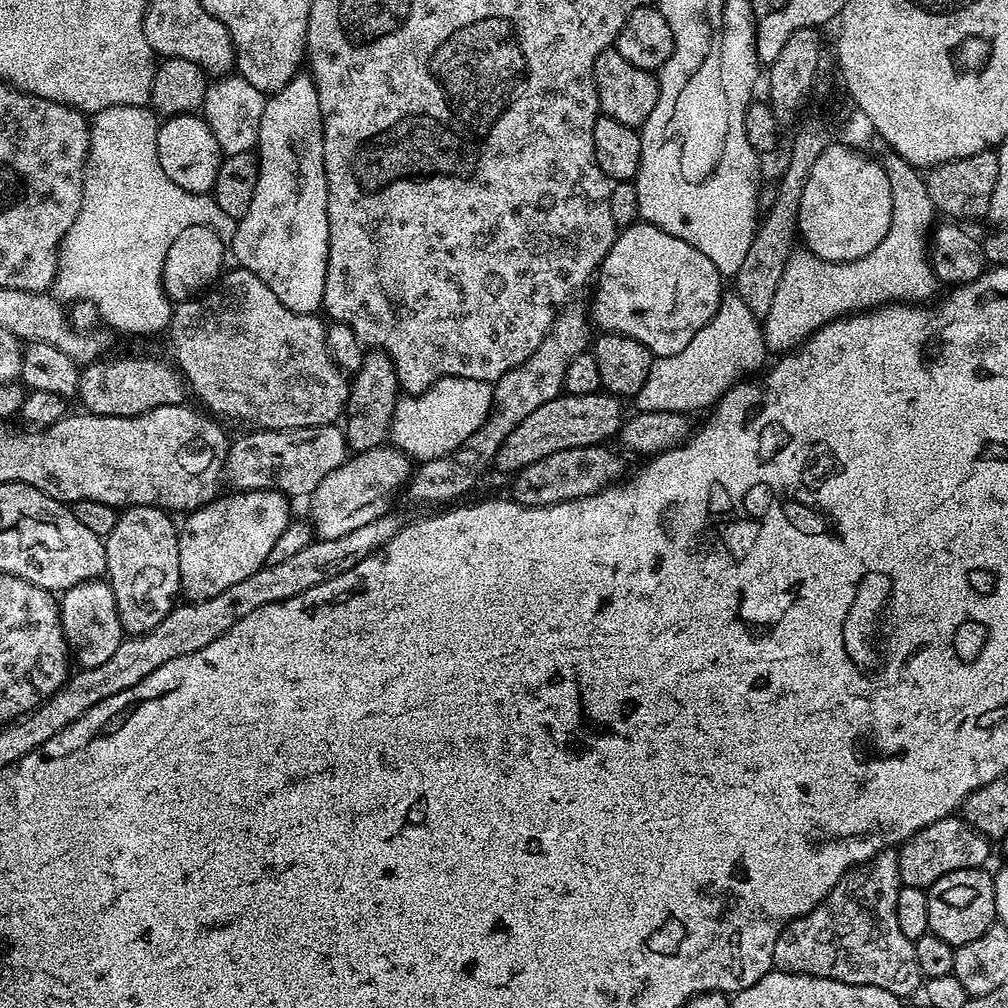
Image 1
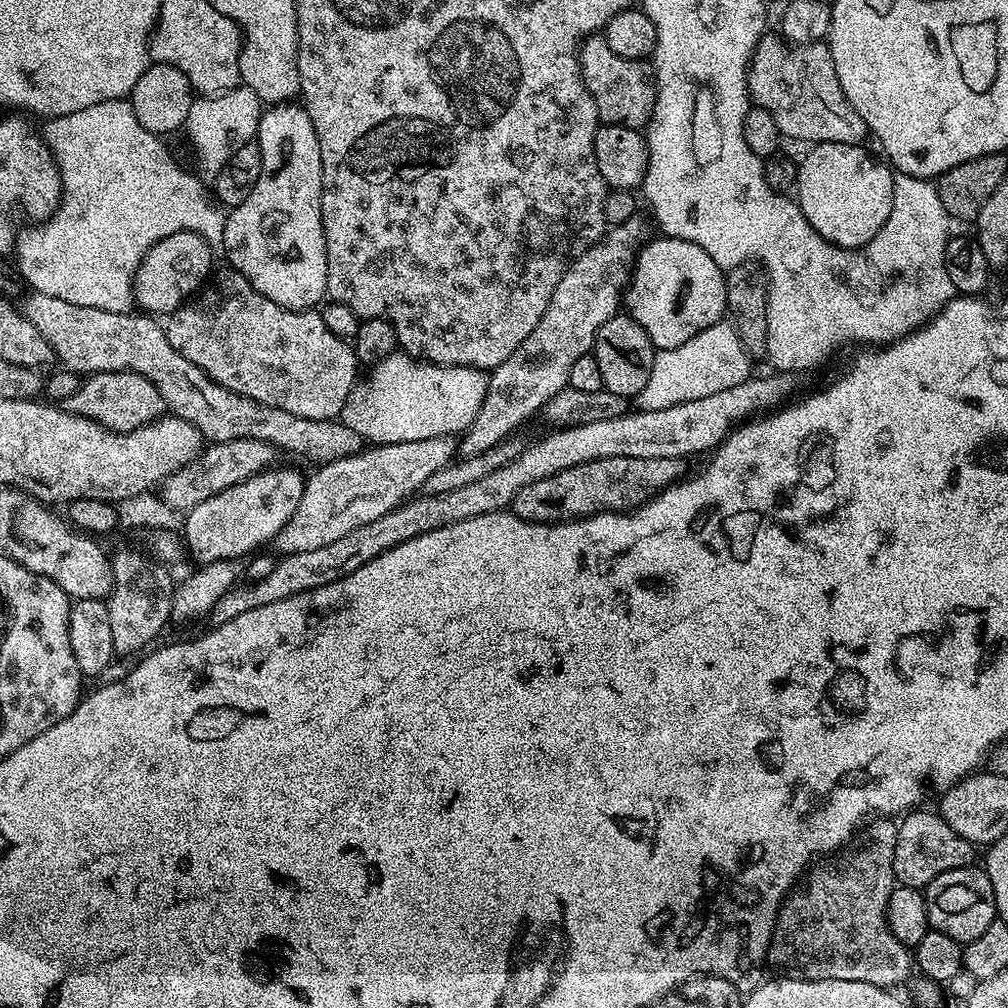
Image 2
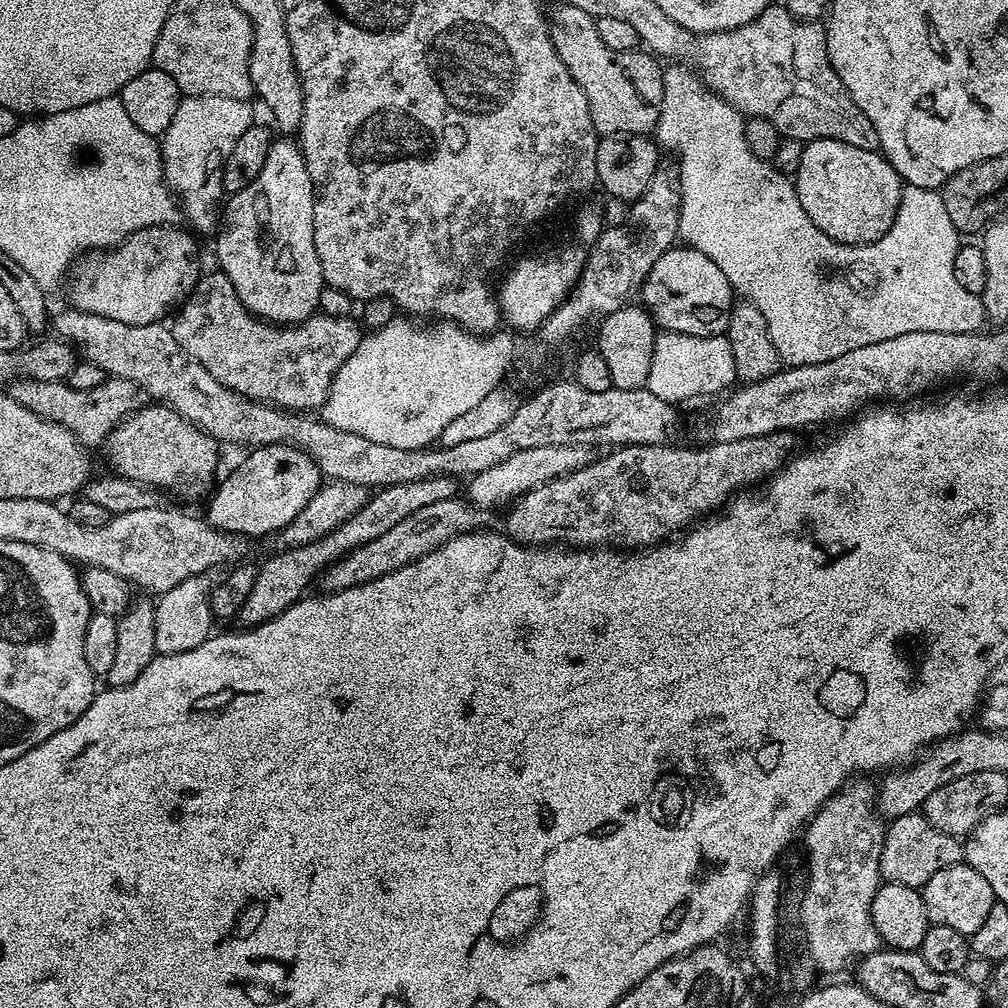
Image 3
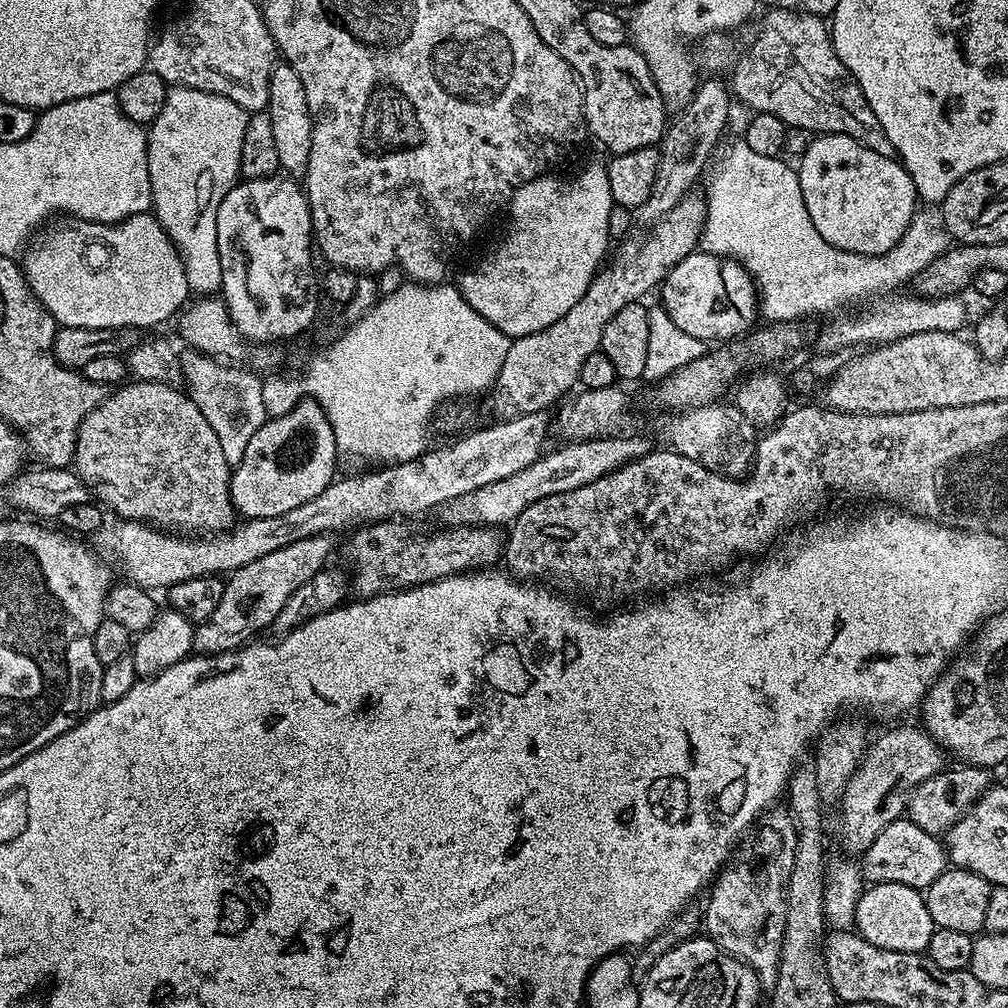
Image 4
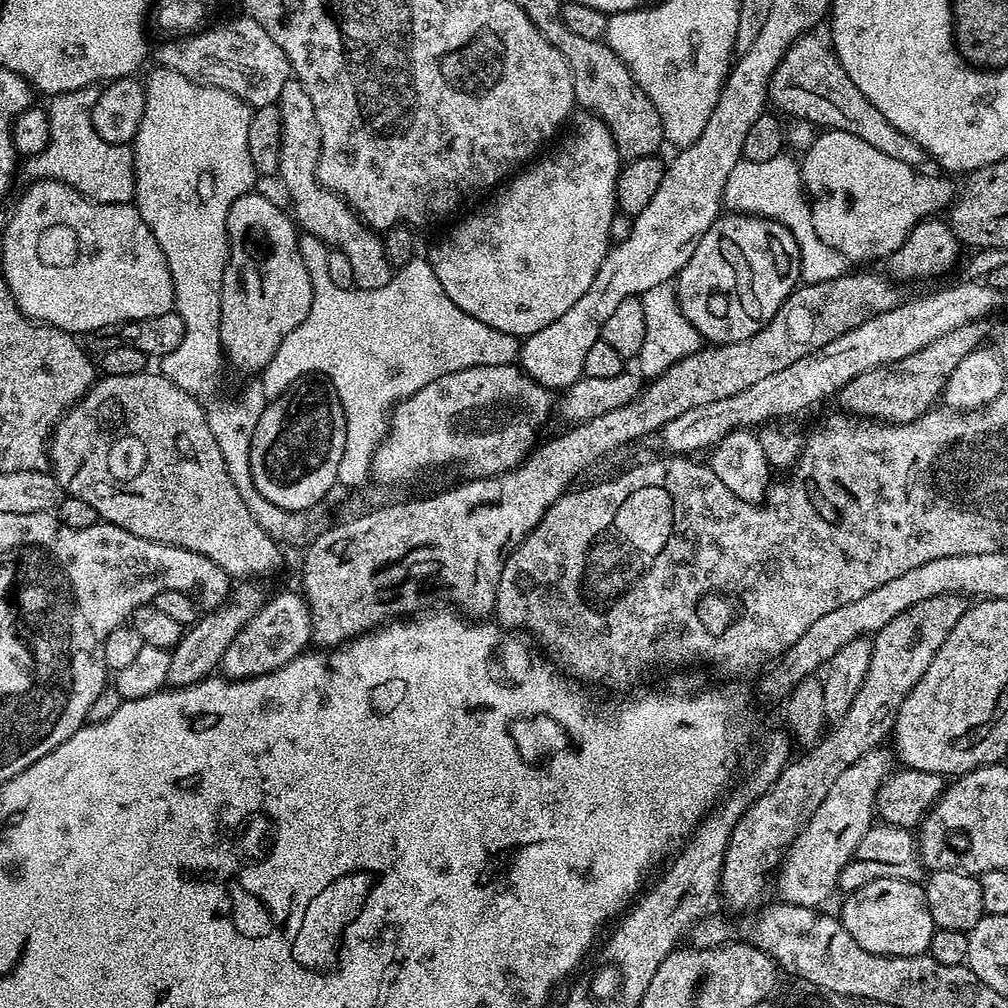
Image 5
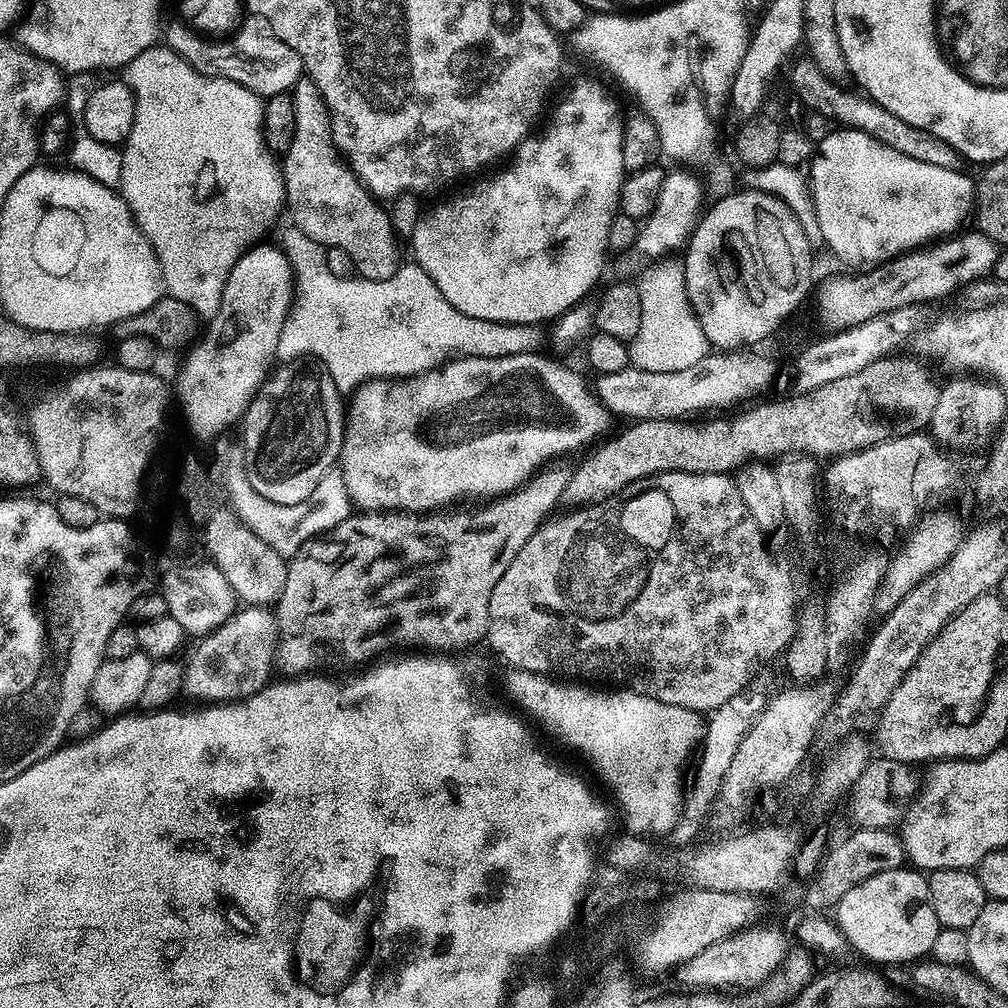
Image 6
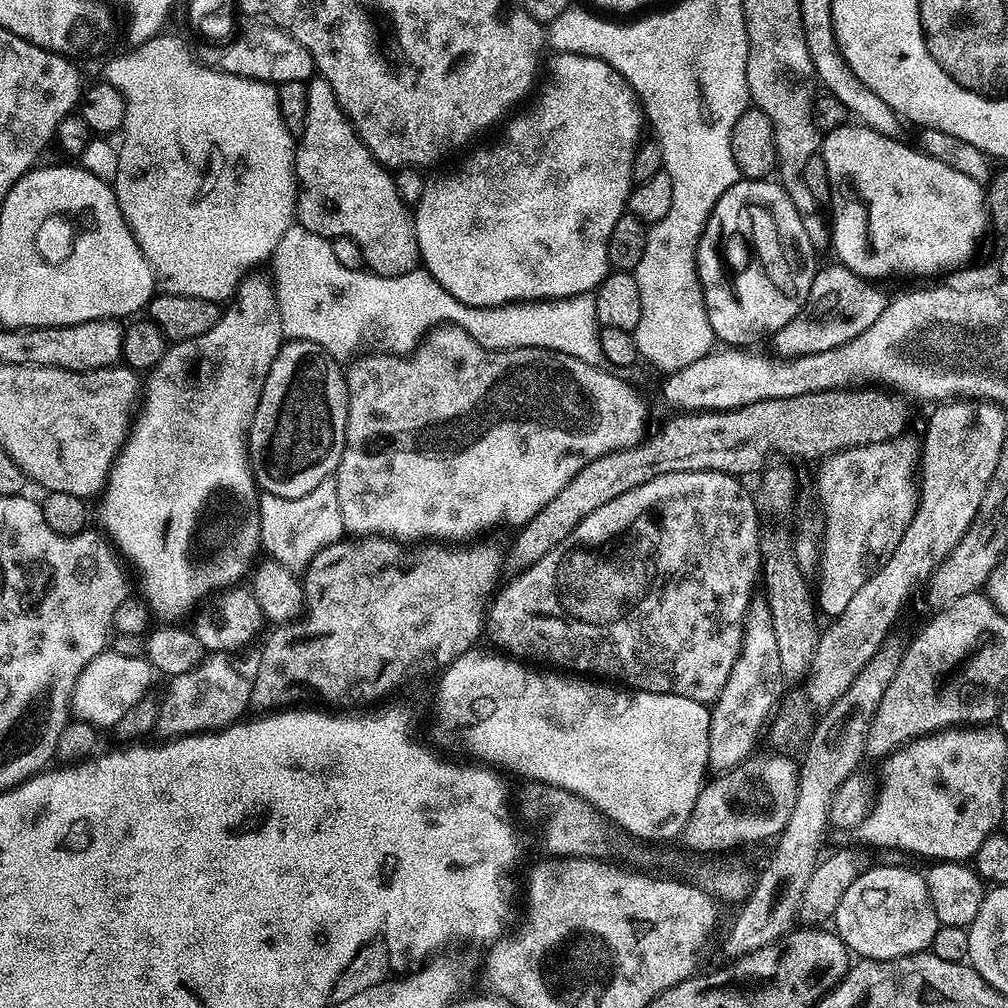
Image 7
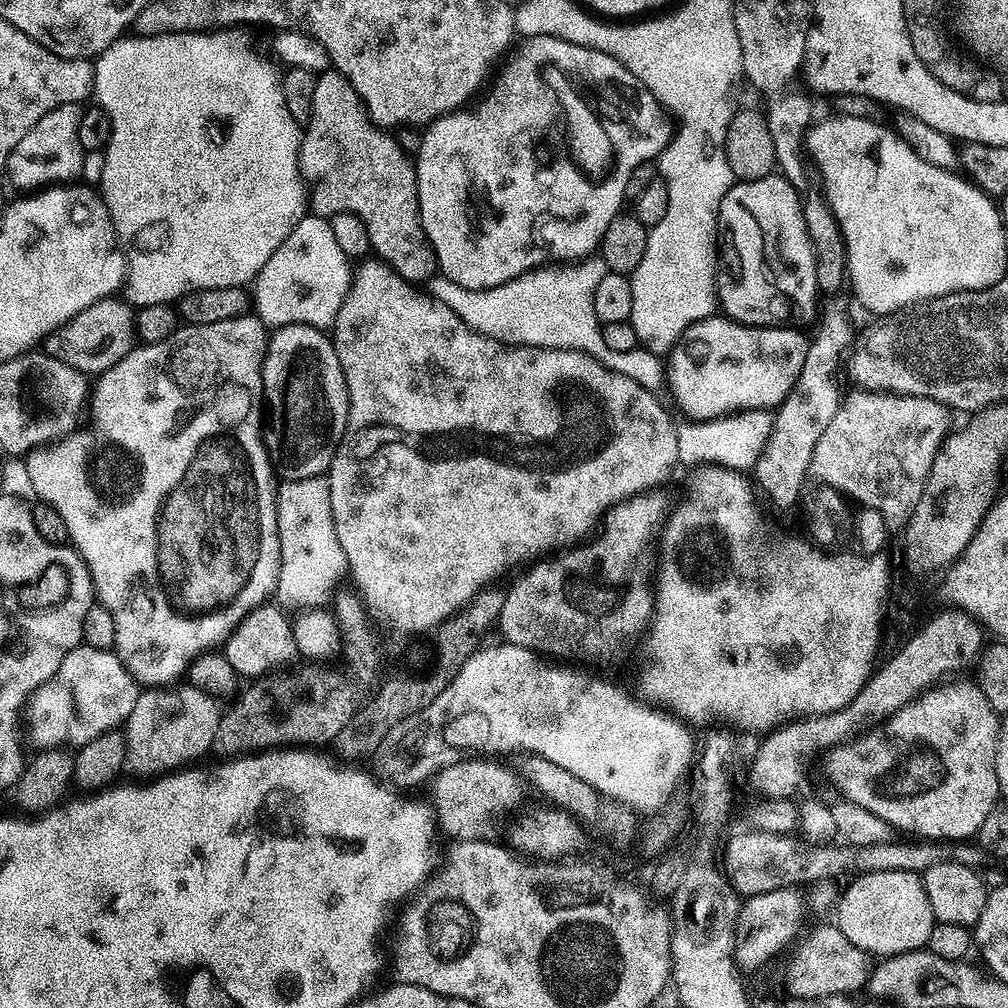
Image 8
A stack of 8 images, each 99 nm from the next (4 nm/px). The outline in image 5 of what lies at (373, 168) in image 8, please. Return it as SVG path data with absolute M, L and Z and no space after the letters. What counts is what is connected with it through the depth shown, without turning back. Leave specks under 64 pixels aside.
M290 78L286 86L282 86L278 107L284 123L278 180L284 183L284 188L292 199L290 212L297 225L305 233L319 238L329 249L346 254L350 267L354 269L357 288L378 290L378 286L386 286L394 269L390 264L390 258L386 256L383 235L376 229L369 228L337 192L321 186L316 176L320 157L320 131L318 118L314 114L314 102L310 102L310 94L306 94L306 90L297 80Z

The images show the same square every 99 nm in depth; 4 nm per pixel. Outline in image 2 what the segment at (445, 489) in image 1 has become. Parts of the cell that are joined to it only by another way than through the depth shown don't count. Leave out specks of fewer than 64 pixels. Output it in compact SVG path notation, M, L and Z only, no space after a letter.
M637 214L622 225L609 227L598 243L590 246L590 250L582 253L577 260L573 260L571 266L564 271L562 282L558 282L550 298L550 306L546 306L546 314L542 314L538 326L534 326L526 342L522 342L522 346L518 346L518 350L514 350L514 354L510 354L506 362L491 369L486 398L468 431L459 437L458 452L461 457L477 456L509 439L519 424L526 423L535 412L537 415L552 398L568 387L570 369L574 367L574 361L591 353L598 330L602 330L603 324L610 322L610 318L614 318L621 311L622 297L628 287L628 281L632 279L632 265L636 263L636 256L641 248L650 239L649 221L644 221L642 216Z

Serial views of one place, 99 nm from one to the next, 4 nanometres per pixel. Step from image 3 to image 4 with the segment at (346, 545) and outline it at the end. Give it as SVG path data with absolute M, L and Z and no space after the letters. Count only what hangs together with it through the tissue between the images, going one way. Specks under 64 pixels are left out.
M331 535L311 536L302 538L302 542L290 542L290 546L282 546L282 550L274 550L271 554L265 554L262 558L254 558L254 562L246 562L246 566L236 568L225 581L225 593L222 600L215 607L205 621L195 625L193 649L201 656L217 656L223 652L233 652L236 648L243 648L259 632L264 632L267 628L271 629L276 623L278 614L282 614L282 606L290 602L290 594L302 586L302 582L310 582L314 574L318 574L329 563L332 556Z

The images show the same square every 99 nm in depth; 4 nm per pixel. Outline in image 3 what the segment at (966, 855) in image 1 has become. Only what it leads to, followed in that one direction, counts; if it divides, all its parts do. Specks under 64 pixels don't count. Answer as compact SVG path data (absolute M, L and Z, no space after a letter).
M919 811L911 812L905 816L897 816L887 825L884 834L884 845L882 846L882 858L880 859L880 879L881 881L889 884L897 884L898 886L910 886L911 888L923 889L926 882L930 882L930 878L934 878L934 874L938 874L938 870L946 870L950 866L961 863L964 860L964 845L957 837L946 834L942 830L938 830L933 826L927 818L924 817Z

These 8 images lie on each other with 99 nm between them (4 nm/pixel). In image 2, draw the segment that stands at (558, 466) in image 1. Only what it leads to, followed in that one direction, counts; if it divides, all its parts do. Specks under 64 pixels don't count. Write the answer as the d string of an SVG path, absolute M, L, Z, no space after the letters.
M602 458L594 462L582 462L582 466L570 466L570 470L550 474L550 478L542 478L542 482L530 482L530 486L522 486L522 490L514 494L510 510L523 520L554 524L565 520L581 520L583 516L593 516L603 510L639 508L647 504L657 492L663 492L681 479L685 475L684 466L685 461L678 458Z

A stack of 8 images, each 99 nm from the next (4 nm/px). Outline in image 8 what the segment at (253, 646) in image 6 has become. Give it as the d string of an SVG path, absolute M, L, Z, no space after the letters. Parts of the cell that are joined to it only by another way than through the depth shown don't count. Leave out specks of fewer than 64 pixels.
M187 682L177 683L175 686L148 686L140 693L134 702L134 710L130 710L126 721L126 768L130 773L137 772L140 778L155 778L170 772L175 772L191 765L199 756L213 751L212 743L218 734L222 704L211 692L198 690Z

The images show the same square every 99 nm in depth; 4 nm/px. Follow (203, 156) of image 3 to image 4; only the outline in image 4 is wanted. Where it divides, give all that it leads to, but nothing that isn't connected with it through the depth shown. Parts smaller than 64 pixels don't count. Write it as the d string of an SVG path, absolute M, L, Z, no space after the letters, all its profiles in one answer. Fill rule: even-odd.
M172 86L166 94L162 110L147 129L148 167L153 169L150 174L151 211L180 252L189 293L200 298L220 292L222 262L218 258L218 206L222 206L222 198L226 198L228 191L241 179L242 134L246 134L248 118L249 113L242 106L232 104L230 98ZM175 164L176 172L159 172L159 168L172 168Z

